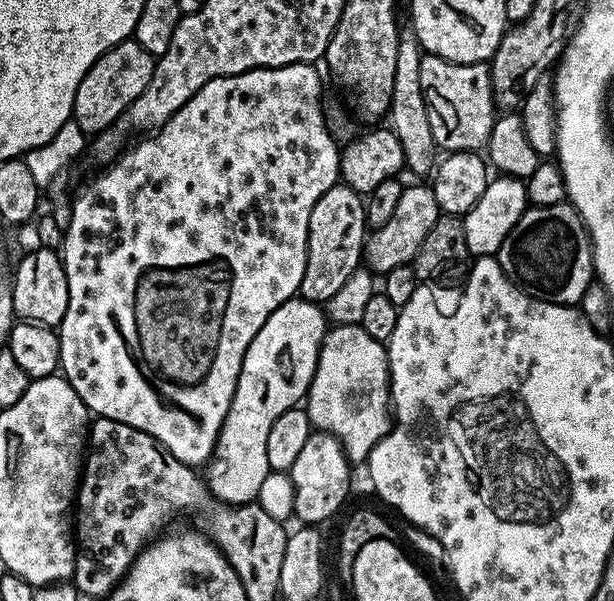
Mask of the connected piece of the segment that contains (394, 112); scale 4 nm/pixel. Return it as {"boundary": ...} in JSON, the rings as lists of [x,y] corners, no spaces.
{"boundary":[[[399,17],[397,34],[397,56],[396,56],[396,77],[393,78],[392,102],[388,113],[388,122],[397,138],[400,140],[401,149],[404,150],[404,166],[422,178],[422,175],[429,175],[436,164],[438,147],[435,139],[432,138],[431,122],[428,121],[427,104],[424,102],[423,90],[420,88],[420,58],[422,56],[422,47],[415,32],[414,25],[407,17]]]}

